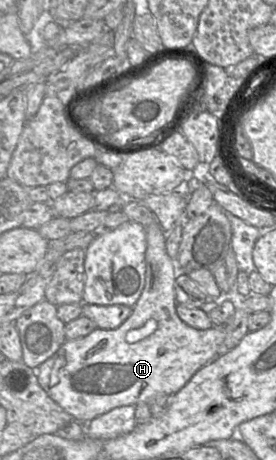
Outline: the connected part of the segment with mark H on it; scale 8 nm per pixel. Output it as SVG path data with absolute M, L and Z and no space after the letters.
M151 224L145 229L145 285L131 315L116 329L96 328L84 337L66 340L52 357L36 369L39 385L73 417L74 421L82 424L116 407L135 406L140 402L149 405L149 401L159 394L173 395L183 388L199 369L225 354L222 353L222 344L226 335L226 325L232 320L240 298L222 297L219 307L223 314L223 322L219 325L198 330L184 323L176 312L174 283L178 268L166 252L165 232L159 224Z

